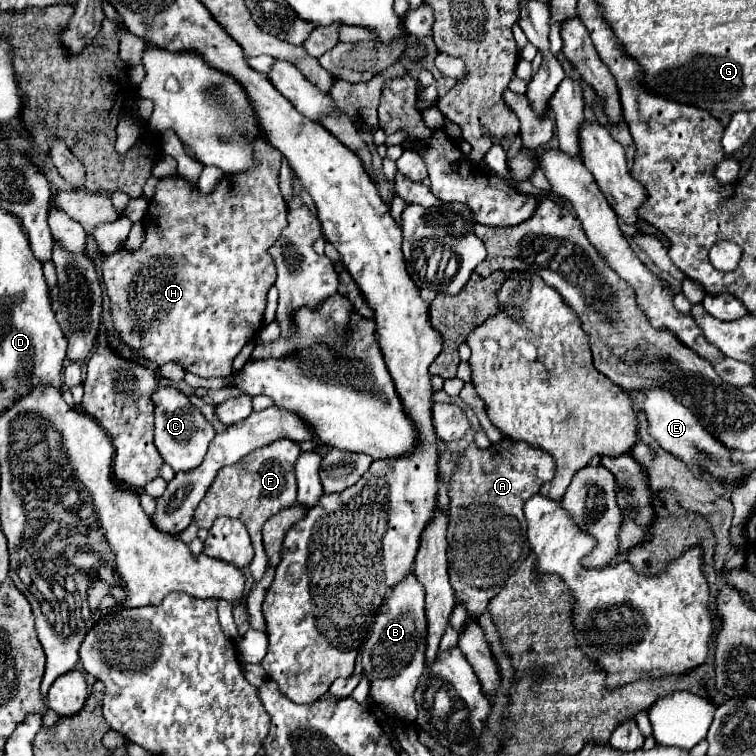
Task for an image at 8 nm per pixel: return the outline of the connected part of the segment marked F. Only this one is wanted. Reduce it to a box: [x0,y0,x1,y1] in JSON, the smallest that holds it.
[193,439,301,583]

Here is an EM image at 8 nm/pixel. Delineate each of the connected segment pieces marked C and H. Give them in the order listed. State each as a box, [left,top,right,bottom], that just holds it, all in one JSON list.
[[153,385,215,473],[103,141,287,379]]

